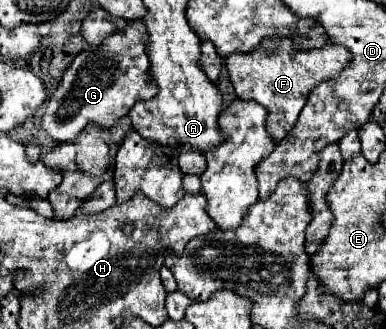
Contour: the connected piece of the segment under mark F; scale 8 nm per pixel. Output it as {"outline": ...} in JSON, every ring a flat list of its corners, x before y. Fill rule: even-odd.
{"outline":[[282,38,264,40,252,54,232,54,228,56,226,66,238,98,254,100,268,110,266,128,278,144,288,136,290,128,294,128,298,114,308,100,308,92,312,92,312,88,324,80,336,80,336,74,348,66,348,60,352,60,352,54,340,44,330,42,320,50,316,48,306,52,292,52,292,40]]}

